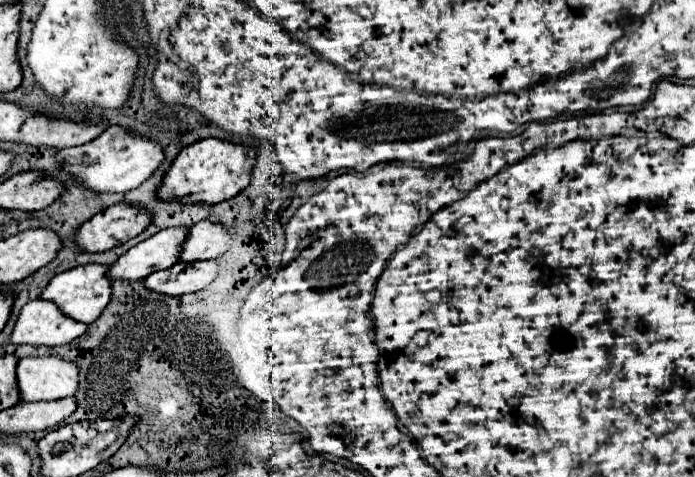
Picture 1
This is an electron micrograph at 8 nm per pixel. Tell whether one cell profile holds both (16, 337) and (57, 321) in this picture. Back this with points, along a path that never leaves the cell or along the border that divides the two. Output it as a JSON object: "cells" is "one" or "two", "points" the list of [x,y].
{"cells":"one","points":[[37,334]]}

